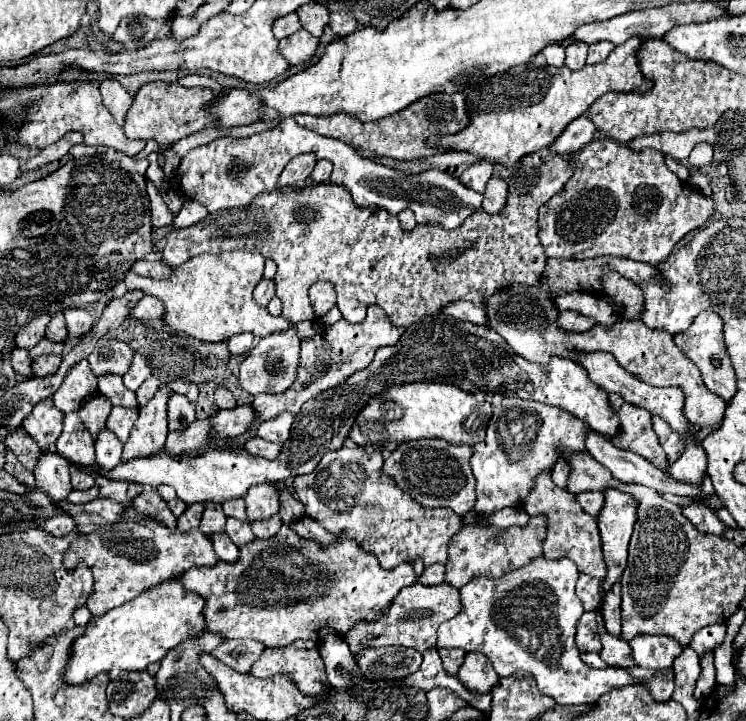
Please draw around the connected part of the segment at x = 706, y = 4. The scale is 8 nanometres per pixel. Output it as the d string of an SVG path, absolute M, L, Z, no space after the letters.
M701 1L701 3L671 3L659 9L641 9L641 11L629 11L617 17L611 17L607 21L599 21L595 25L583 25L573 33L573 39L577 41L585 41L585 43L597 43L597 41L611 41L613 45L621 45L623 41L631 39L631 37L639 37L639 39L649 39L649 37L661 37L663 33L667 33L669 29L673 29L675 25L683 25L683 23L701 23L707 21L711 17L719 17L725 15L725 9L719 7L713 1Z

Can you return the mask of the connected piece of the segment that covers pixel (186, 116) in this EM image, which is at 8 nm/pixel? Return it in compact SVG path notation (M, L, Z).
M165 81L145 83L139 87L135 101L127 113L127 121L123 127L125 135L129 139L145 139L145 141L155 139L157 143L163 143L163 145L175 143L209 125L207 113L203 113L203 105L207 105L211 97L215 97L215 93L207 87L187 89L177 83L165 83Z

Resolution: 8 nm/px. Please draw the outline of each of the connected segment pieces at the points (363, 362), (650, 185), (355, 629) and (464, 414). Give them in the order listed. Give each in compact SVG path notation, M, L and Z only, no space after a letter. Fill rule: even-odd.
M371 305L369 311L367 311L367 317L361 323L353 325L353 323L341 319L335 325L327 327L323 333L319 333L319 335L315 335L311 339L303 339L301 341L301 359L299 359L297 379L291 385L291 389L287 389L285 393L275 393L275 395L257 395L253 405L251 405L253 413L255 413L255 419L253 419L251 427L243 435L235 437L233 443L223 445L221 451L239 451L239 449L243 449L245 441L255 437L257 427L263 421L273 419L283 411L289 411L289 413L297 415L305 401L317 397L325 389L331 389L331 387L343 383L351 373L355 373L359 369L365 369L371 363L375 351L379 347L383 347L383 345L395 345L399 341L401 333L403 333L403 329L395 327L391 323L391 319L383 313L383 309L379 309L377 305Z
M595 139L571 157L573 175L565 187L539 209L539 241L547 257L557 259L595 259L595 257L627 257L649 265L663 263L673 247L697 227L703 227L715 213L715 201L699 189L683 183L665 163L665 155L655 149L631 151L611 139Z
M413 583L409 587L403 587L399 595L391 601L389 609L377 615L375 621L359 621L357 625L351 627L347 635L343 635L345 643L349 649L357 655L365 649L371 647L383 647L383 645L403 645L403 647L413 647L423 653L429 647L435 647L435 633L437 627L455 617L455 613L461 609L459 605L459 589L443 583L443 585L433 585L425 587L419 583Z
M407 383L399 385L395 389L387 389L381 397L375 397L369 405L365 405L355 419L355 425L349 433L349 439L353 439L357 445L361 445L367 451L393 451L397 449L403 441L411 439L443 439L453 445L475 445L483 441L487 425L491 419L491 405L489 403L479 403L473 395L461 391L455 385L449 383Z

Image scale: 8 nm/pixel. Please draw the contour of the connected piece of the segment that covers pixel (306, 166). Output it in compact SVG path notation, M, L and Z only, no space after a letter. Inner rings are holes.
M309 153L293 157L289 161L289 165L283 169L283 173L279 175L279 185L281 187L295 187L295 185L303 183L311 175L311 171L315 167L315 159L317 157L309 155Z

